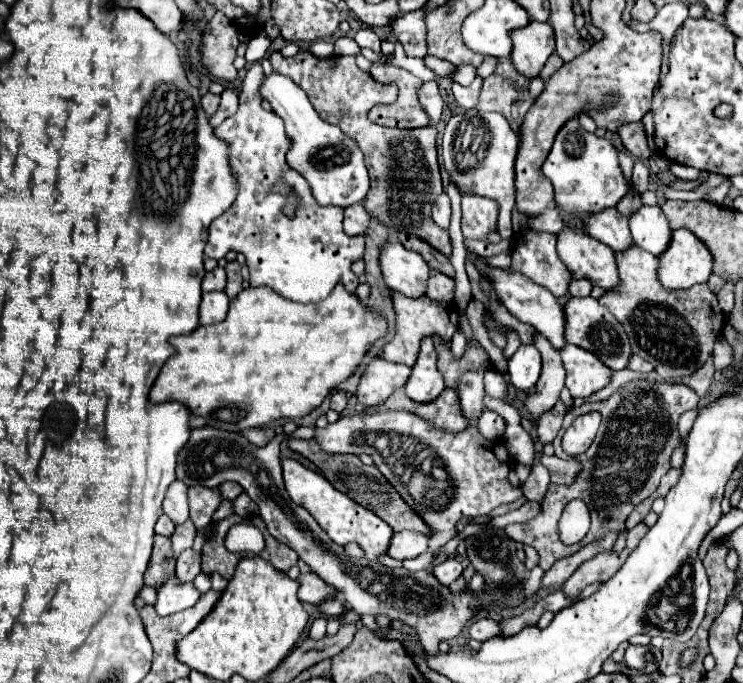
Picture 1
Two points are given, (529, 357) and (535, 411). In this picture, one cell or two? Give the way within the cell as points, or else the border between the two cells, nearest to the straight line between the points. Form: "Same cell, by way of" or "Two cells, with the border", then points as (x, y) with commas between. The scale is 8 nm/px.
Two cells, with the border (527, 394), (531, 393), (531, 391), (534, 390), (535, 385), (538, 383), (542, 369), (542, 357), (540, 351), (534, 346), (534, 344)

